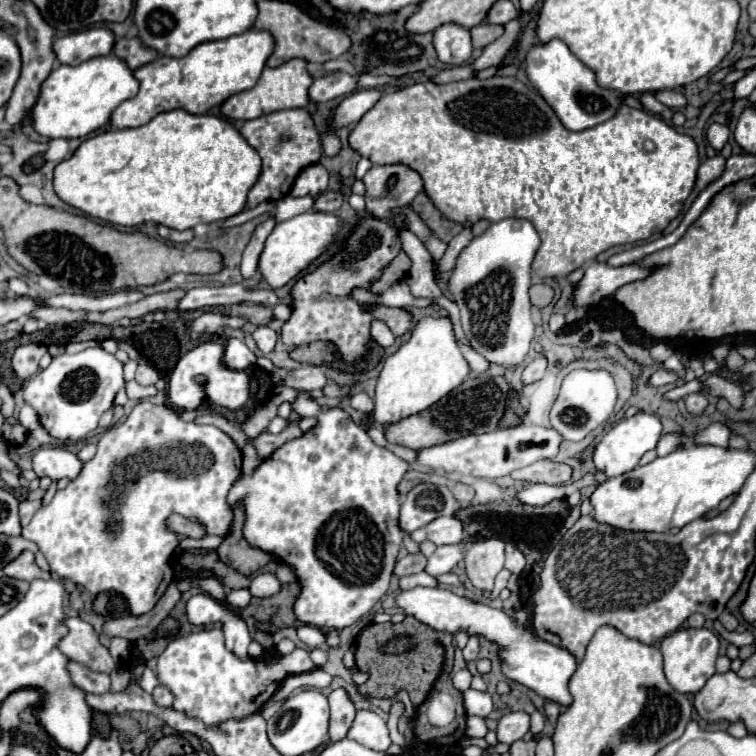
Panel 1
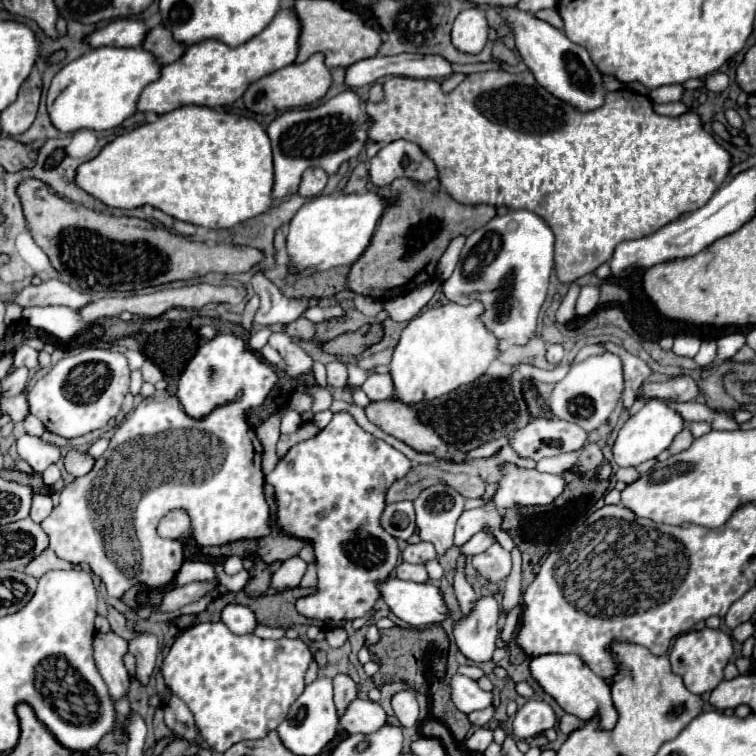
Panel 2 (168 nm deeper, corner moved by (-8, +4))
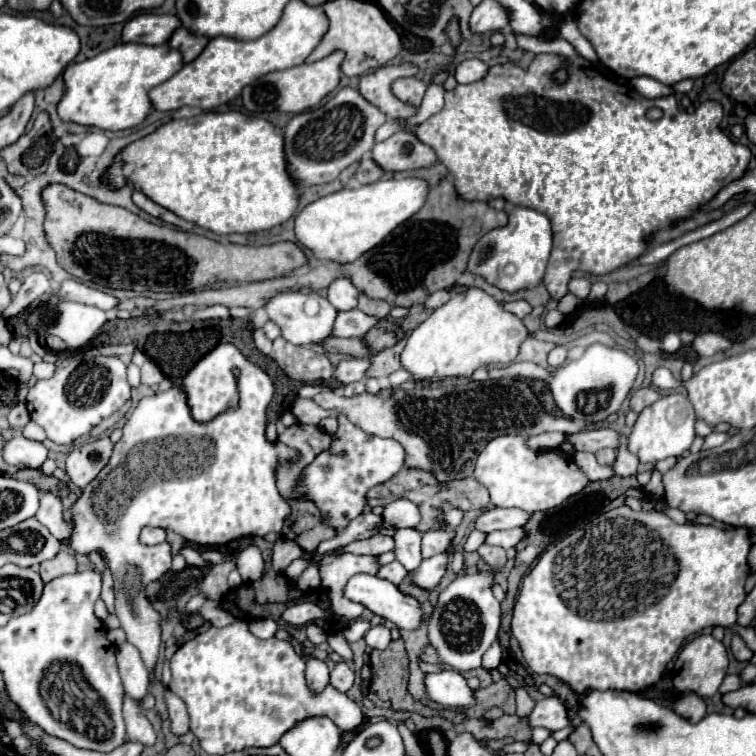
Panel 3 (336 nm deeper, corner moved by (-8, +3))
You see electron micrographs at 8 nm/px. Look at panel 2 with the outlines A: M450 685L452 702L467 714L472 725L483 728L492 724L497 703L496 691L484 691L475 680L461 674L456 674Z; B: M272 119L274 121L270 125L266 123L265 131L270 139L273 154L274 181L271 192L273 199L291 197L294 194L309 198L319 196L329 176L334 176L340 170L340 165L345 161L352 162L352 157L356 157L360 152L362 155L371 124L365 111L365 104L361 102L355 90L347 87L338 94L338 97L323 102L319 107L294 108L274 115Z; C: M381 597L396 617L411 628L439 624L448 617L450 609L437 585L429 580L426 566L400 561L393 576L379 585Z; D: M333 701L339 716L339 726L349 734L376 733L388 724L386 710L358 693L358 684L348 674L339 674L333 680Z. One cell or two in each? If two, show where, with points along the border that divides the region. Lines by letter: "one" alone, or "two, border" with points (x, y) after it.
A: two, border (495, 704), (473, 710), (467, 714)
B: two, border (328, 176), (319, 166), (310, 166), (301, 175), (297, 193)
C: two, border (393, 575), (415, 582), (429, 581)
D: two, border (360, 697), (356, 698), (347, 707), (346, 711), (339, 716)

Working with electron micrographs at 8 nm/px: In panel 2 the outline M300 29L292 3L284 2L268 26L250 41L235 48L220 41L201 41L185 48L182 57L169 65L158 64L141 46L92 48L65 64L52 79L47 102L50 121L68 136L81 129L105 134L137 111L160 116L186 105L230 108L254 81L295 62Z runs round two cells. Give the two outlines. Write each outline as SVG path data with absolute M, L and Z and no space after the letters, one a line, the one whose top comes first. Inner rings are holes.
M284 2L281 9L278 10L278 13L276 13L272 21L269 22L262 32L258 33L250 41L242 43L239 47L228 47L228 45L224 45L220 41L213 40L201 41L200 43L195 43L195 45L188 46L188 48L185 48L185 53L180 59L169 63L169 65L161 66L158 79L148 84L139 96L136 105L137 111L141 111L141 113L145 113L146 115L149 112L157 113L160 116L163 113L174 111L174 109L179 109L179 107L186 105L203 105L210 108L232 107L228 105L234 103L236 99L237 102L240 102L244 92L254 81L258 81L261 77L265 77L295 62L300 29L300 23L298 22L298 17L296 16L296 12L294 12L292 3L288 2L288 5L286 5L286 2Z
M111 46L97 47L80 55L78 59L65 64L52 79L49 87L47 112L52 125L68 136L81 129L91 129L98 134L113 131L137 113L137 101L142 91L160 76L161 65L152 53L145 52L141 46L119 48Z

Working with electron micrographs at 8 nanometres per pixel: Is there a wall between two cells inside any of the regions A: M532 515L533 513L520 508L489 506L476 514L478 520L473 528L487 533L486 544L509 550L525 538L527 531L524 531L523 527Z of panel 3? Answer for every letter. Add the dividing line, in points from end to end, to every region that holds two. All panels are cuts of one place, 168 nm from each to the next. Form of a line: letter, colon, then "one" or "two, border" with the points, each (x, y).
A: two, border (522, 527), (516, 526), (487, 533)

